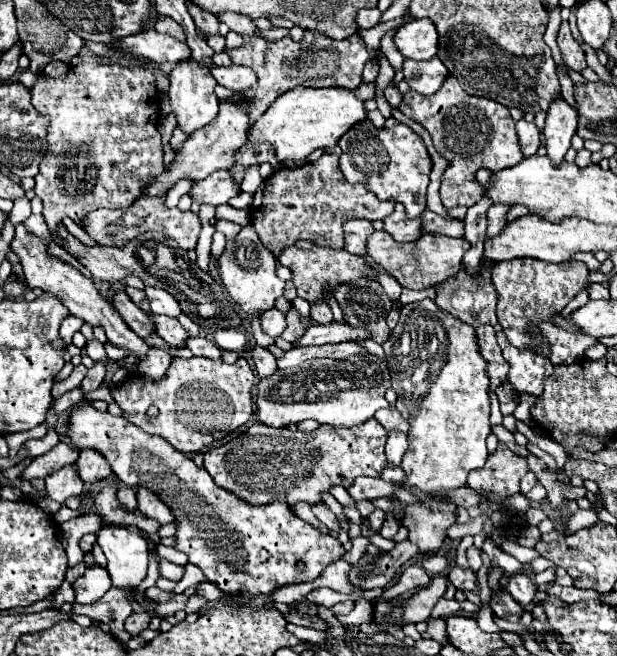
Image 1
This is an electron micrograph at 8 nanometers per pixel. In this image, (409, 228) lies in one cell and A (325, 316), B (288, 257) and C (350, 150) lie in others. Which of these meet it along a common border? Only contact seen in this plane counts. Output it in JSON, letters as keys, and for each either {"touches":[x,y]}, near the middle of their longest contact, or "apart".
{"A":"apart","B":"apart","C":{"touches":[405,211]}}

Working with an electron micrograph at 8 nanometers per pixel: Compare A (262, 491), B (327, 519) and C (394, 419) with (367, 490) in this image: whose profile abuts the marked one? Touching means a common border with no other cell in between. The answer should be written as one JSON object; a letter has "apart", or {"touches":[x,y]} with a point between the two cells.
{"A":{"touches":[359,477]},"B":"apart","C":"apart"}

